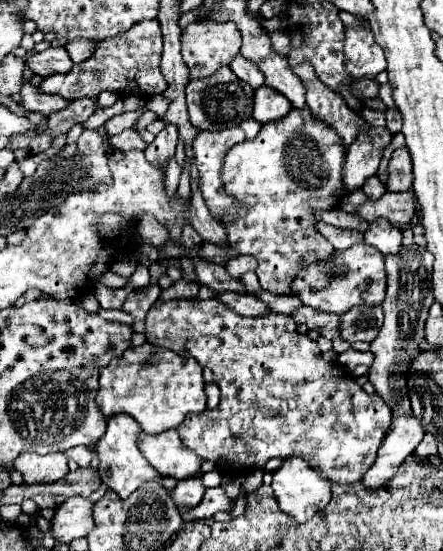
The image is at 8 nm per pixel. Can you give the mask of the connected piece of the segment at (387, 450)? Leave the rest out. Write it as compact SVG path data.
M399 415L393 419L389 433L385 435L373 467L363 475L367 487L383 487L399 469L399 465L409 457L421 443L425 431L413 415Z

